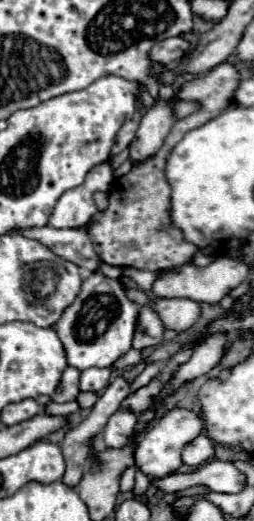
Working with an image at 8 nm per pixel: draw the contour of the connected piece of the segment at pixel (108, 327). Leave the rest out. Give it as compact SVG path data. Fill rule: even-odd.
M92 273L84 279L74 303L68 305L54 329L68 353L68 365L84 371L90 367L112 367L130 347L136 327L138 307L126 299L124 287L116 279L108 279L102 273Z

